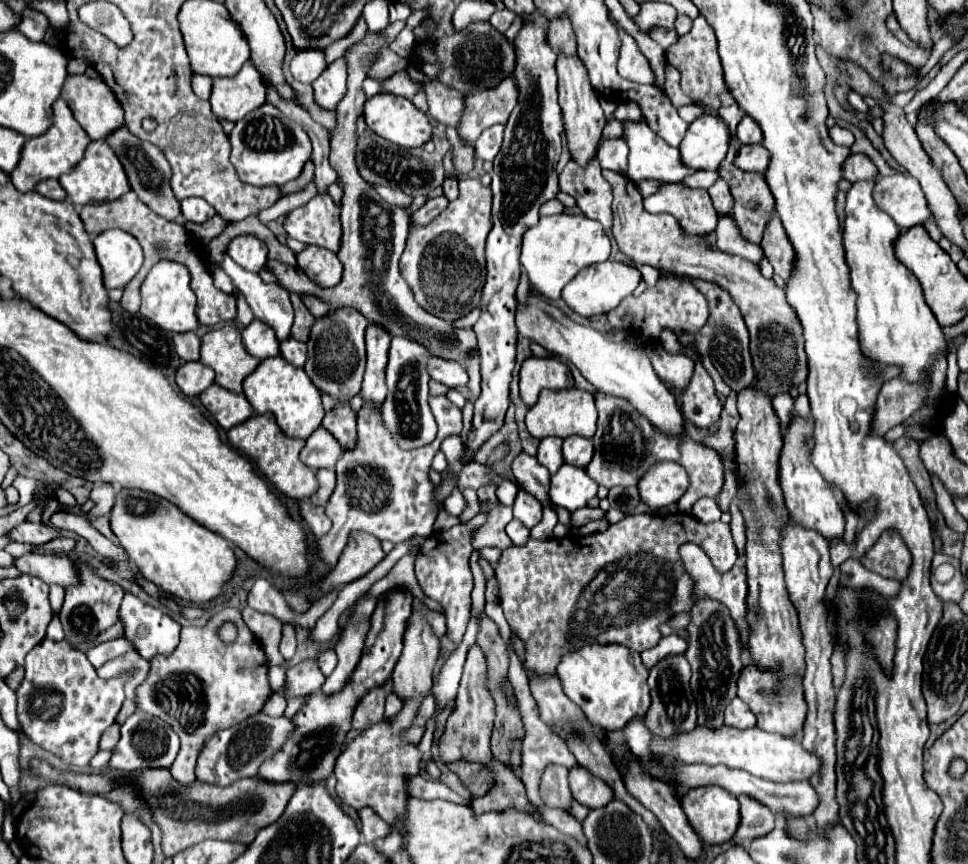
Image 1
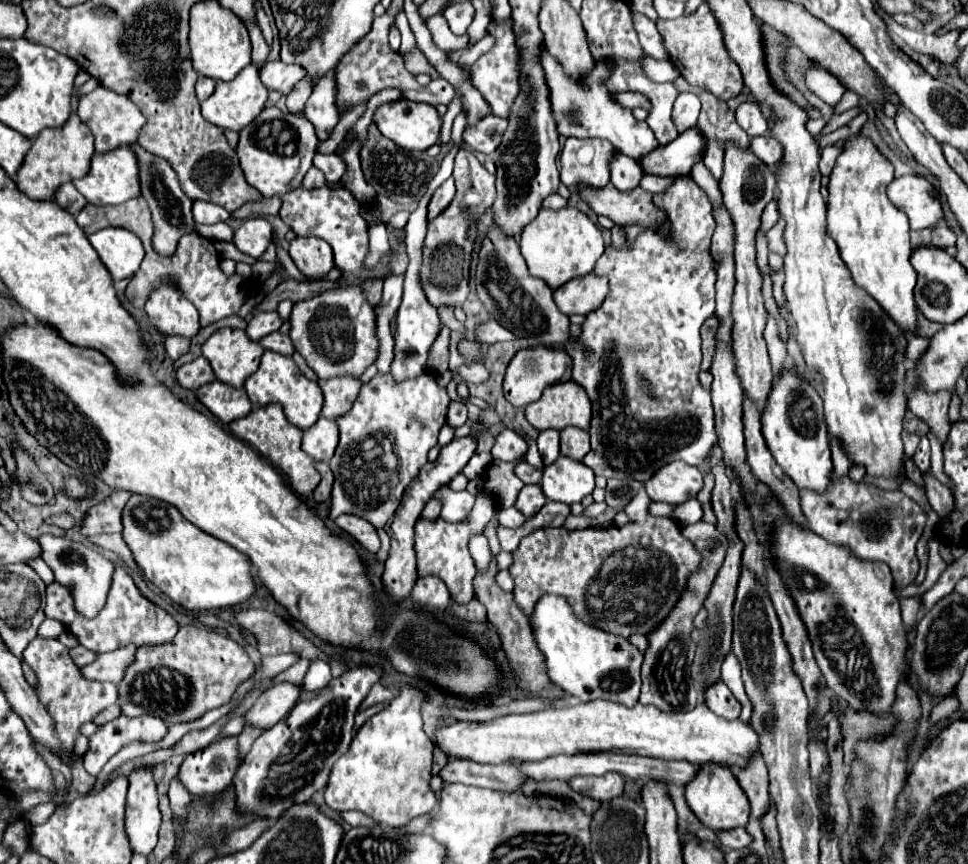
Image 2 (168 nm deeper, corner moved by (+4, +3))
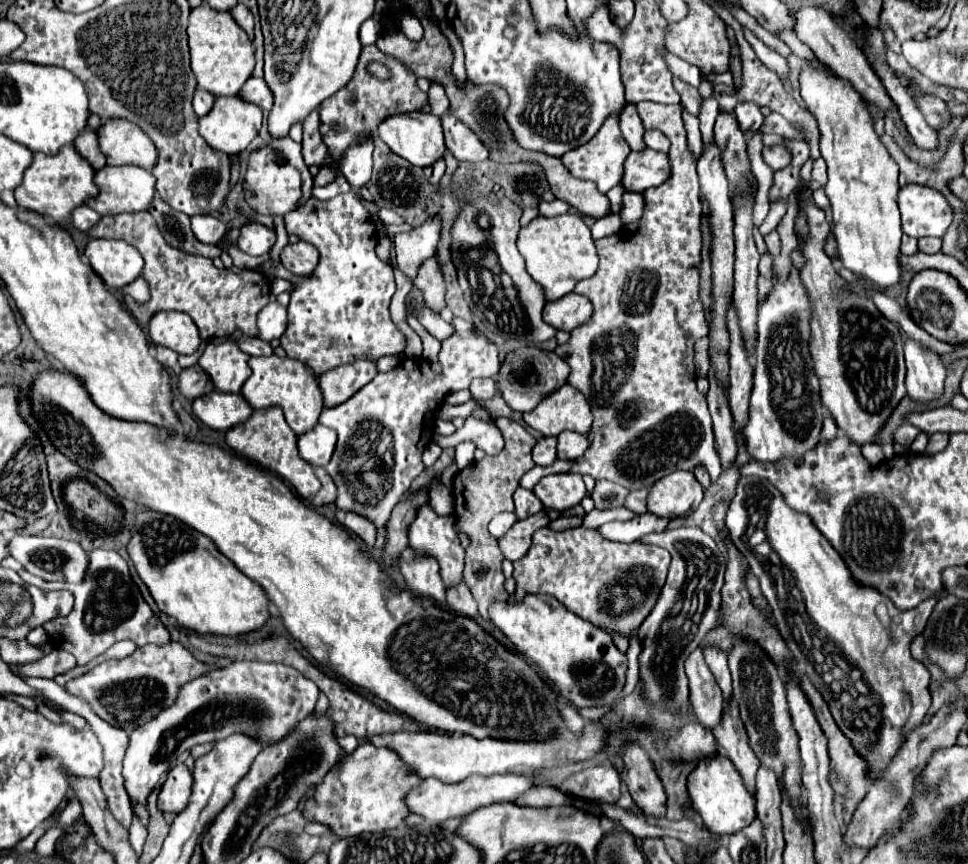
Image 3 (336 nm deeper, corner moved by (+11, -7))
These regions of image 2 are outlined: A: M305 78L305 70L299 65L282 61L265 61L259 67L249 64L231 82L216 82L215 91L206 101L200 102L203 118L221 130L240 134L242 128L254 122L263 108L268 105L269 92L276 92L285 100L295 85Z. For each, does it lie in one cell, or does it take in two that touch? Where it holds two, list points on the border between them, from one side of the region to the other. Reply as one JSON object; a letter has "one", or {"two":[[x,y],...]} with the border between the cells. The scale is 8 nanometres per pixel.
{"A":{"two":[[258,67],[257,72],[260,82],[268,92]]}}

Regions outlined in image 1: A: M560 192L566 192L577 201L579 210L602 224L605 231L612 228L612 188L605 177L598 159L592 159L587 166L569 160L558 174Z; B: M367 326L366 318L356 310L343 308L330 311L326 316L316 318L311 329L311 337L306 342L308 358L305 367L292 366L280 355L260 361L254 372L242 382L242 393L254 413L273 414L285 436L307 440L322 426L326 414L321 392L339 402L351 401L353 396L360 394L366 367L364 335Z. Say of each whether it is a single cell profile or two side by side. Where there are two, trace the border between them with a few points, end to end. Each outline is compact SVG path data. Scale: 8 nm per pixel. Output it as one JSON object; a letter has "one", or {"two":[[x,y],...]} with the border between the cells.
{"A":"one","B":{"two":[[303,368],[306,375],[321,391]]}}

